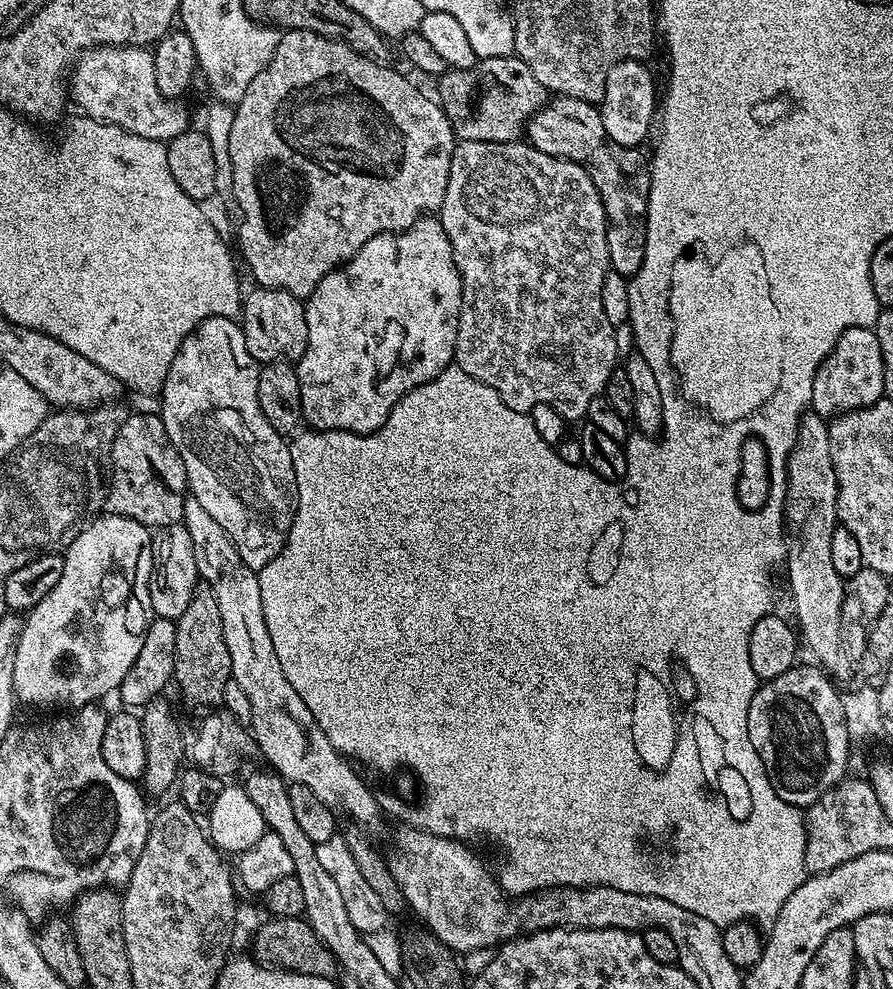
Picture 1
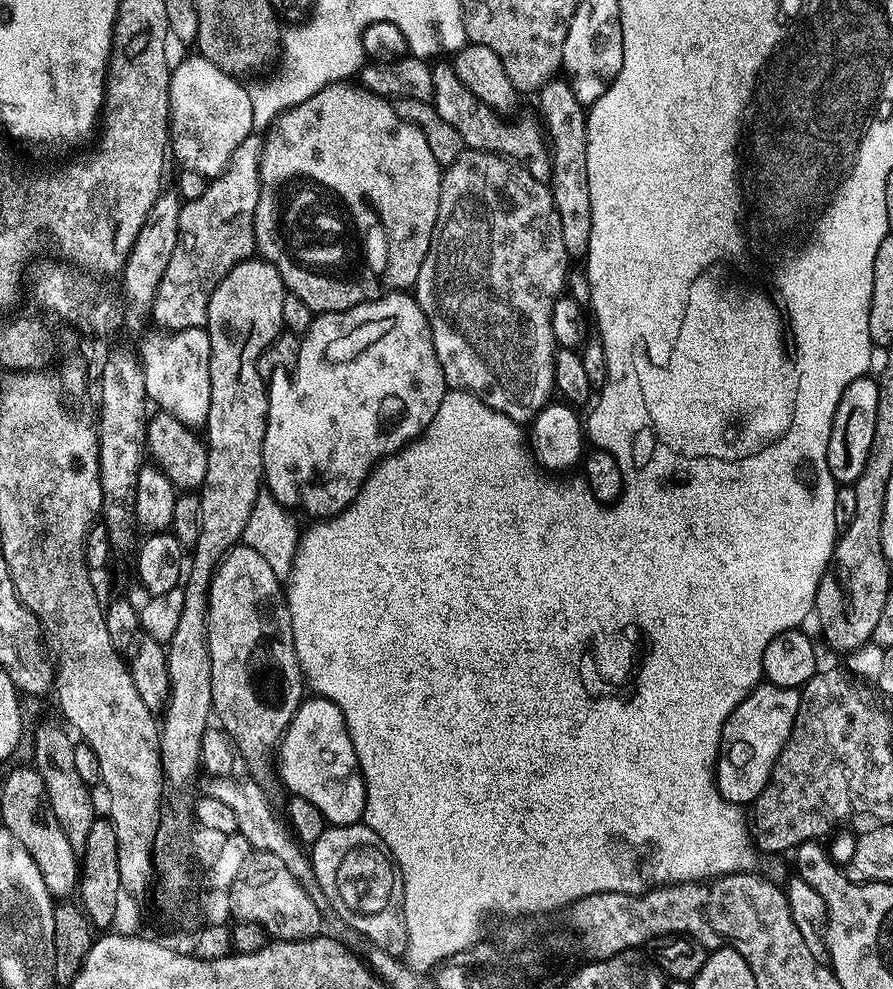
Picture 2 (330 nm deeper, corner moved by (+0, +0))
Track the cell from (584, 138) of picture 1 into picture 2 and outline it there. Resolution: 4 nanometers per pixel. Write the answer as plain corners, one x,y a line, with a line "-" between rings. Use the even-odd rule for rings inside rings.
436,62
431,65
432,77
434,78
434,90
432,91
431,103
435,104
438,114
442,119
450,122
458,134
462,134
465,145
477,152
494,152
498,156
507,156
509,160
515,160
523,164
524,168
535,180
544,180
546,170
552,167
552,157
549,145
546,143
542,124
535,115
520,116
516,124
507,124
505,117
495,112
490,106
486,106
454,74
451,63

